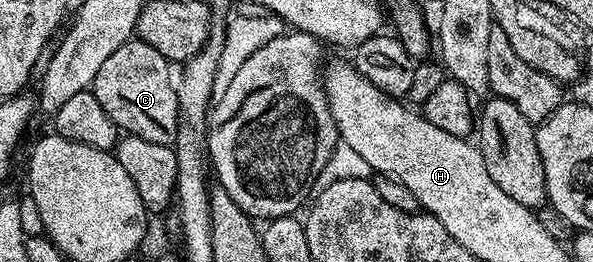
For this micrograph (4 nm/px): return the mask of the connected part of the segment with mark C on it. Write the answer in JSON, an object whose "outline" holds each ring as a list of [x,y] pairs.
{"outline":[[[138,37],[128,38],[120,42],[117,53],[97,69],[97,77],[91,82],[90,91],[95,94],[97,101],[101,101],[101,109],[109,113],[120,132],[137,137],[145,137],[145,141],[157,141],[168,145],[174,144],[179,132],[179,102],[175,92],[176,80],[173,78],[172,64],[153,45]]]}

